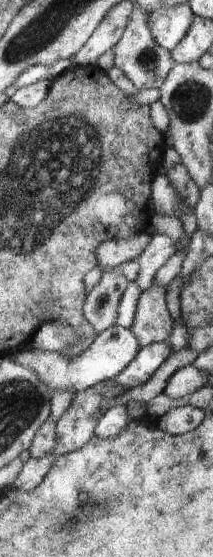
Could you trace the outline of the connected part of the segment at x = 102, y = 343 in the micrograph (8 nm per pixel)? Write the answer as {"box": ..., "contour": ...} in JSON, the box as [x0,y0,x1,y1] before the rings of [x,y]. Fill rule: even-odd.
{"box":[16,324,141,392],"contour":[[[115,324],[100,333],[95,342],[75,359],[59,351],[33,348],[33,350],[21,350],[16,356],[16,361],[21,366],[35,371],[35,374],[38,374],[38,377],[54,392],[76,392],[116,379],[138,357],[141,349],[138,336],[131,329]]]}

